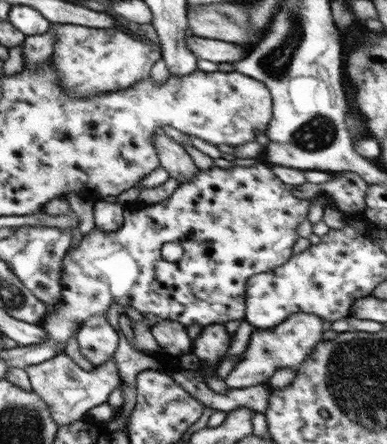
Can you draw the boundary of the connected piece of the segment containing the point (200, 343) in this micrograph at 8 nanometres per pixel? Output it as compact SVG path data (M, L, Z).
M213 324L203 327L203 331L193 339L190 352L200 359L199 372L204 376L207 386L216 394L226 394L230 388L222 378L216 376L216 367L226 354L232 336L225 329L225 324Z

